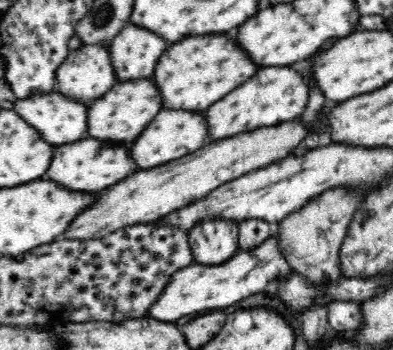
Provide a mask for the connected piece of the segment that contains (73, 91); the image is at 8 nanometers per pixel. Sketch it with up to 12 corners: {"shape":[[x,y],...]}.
{"shape":[[82,45],[56,91],[86,106],[117,83],[107,46]]}

